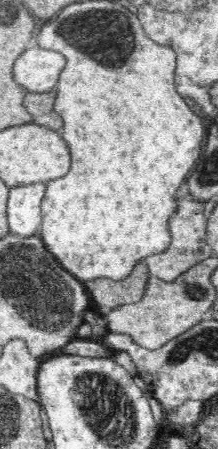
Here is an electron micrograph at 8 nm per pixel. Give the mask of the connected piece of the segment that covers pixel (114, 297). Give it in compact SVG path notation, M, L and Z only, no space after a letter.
M139 261L128 277L115 281L107 277L97 277L84 283L86 291L93 302L99 306L117 306L118 303L133 303L142 297L143 287L149 276L147 265Z

